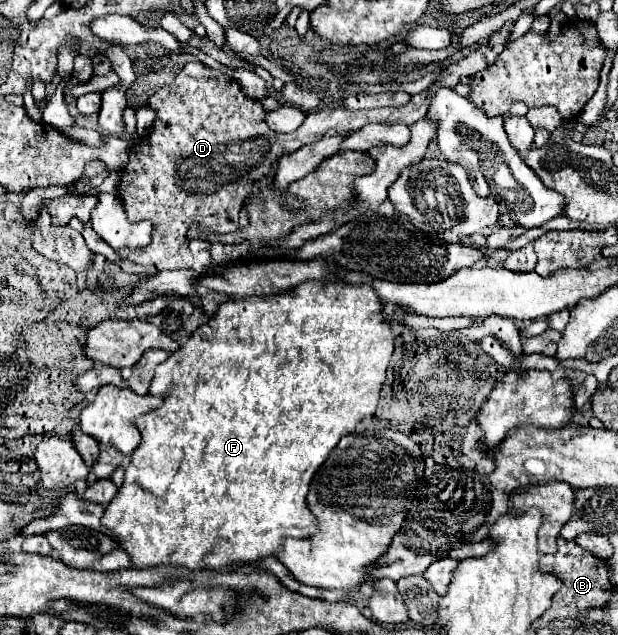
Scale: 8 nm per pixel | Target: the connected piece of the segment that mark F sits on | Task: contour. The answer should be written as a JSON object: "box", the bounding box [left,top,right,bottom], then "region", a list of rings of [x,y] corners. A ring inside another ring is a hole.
{"box":[102,279,394,571],"region":[[[322,279],[322,281],[306,281],[288,293],[274,295],[268,299],[246,297],[222,303],[206,325],[198,327],[198,331],[194,331],[194,335],[190,335],[190,339],[178,351],[170,353],[170,357],[156,367],[150,391],[158,391],[158,395],[164,397],[164,403],[158,409],[138,417],[136,425],[142,433],[142,443],[130,455],[124,483],[104,511],[102,523],[104,527],[114,531],[116,543],[124,547],[124,551],[130,555],[132,567],[146,569],[158,565],[174,565],[186,567],[190,571],[194,569],[222,571],[244,563],[252,565],[264,557],[278,555],[278,551],[282,551],[282,543],[288,537],[310,539],[310,535],[318,531],[318,519],[310,515],[306,503],[314,471],[318,471],[318,467],[326,461],[330,451],[338,445],[340,437],[352,433],[354,427],[366,415],[374,415],[378,405],[378,393],[382,389],[392,351],[394,351],[394,335],[392,329],[384,323],[382,303],[370,285],[346,285],[340,281]]]}

